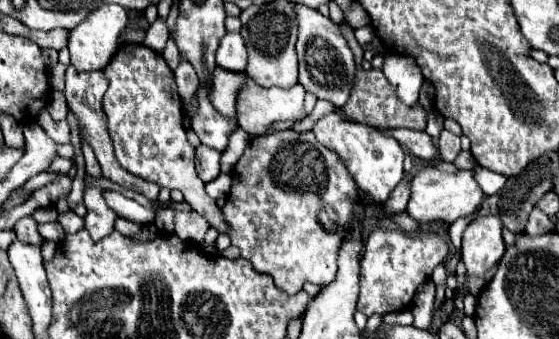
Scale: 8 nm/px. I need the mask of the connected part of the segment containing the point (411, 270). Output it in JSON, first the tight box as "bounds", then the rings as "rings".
{"bounds":[357,228,447,318],"rings":[[[377,228],[365,242],[361,256],[361,294],[357,310],[367,318],[373,314],[385,316],[387,312],[407,310],[413,302],[419,284],[429,280],[433,268],[441,264],[447,256],[447,240],[435,232],[421,230],[417,234],[407,234],[403,230]]]}

